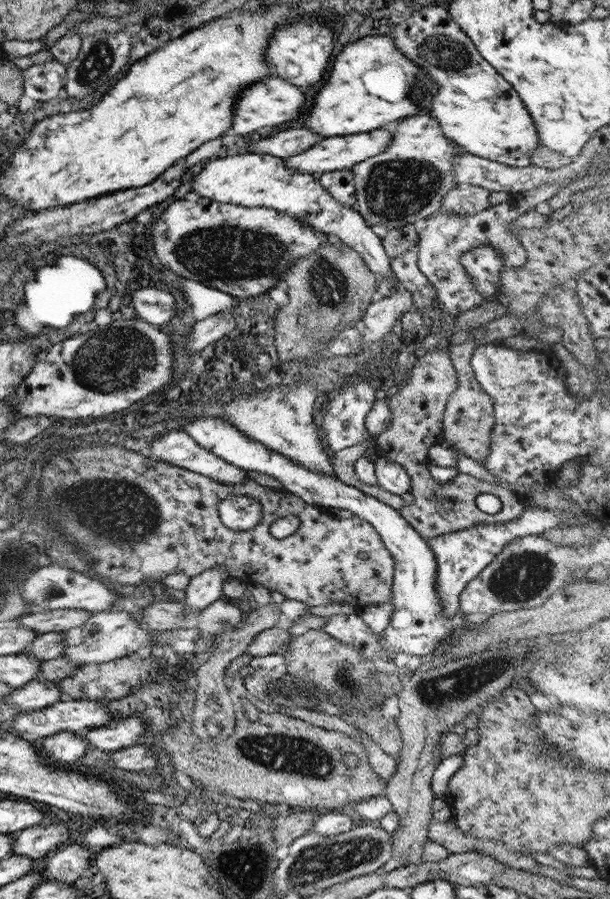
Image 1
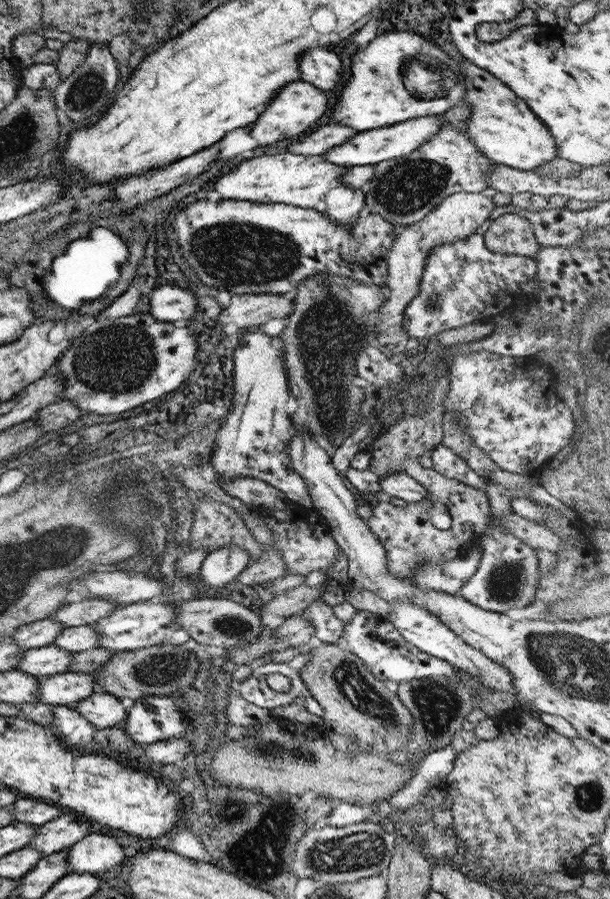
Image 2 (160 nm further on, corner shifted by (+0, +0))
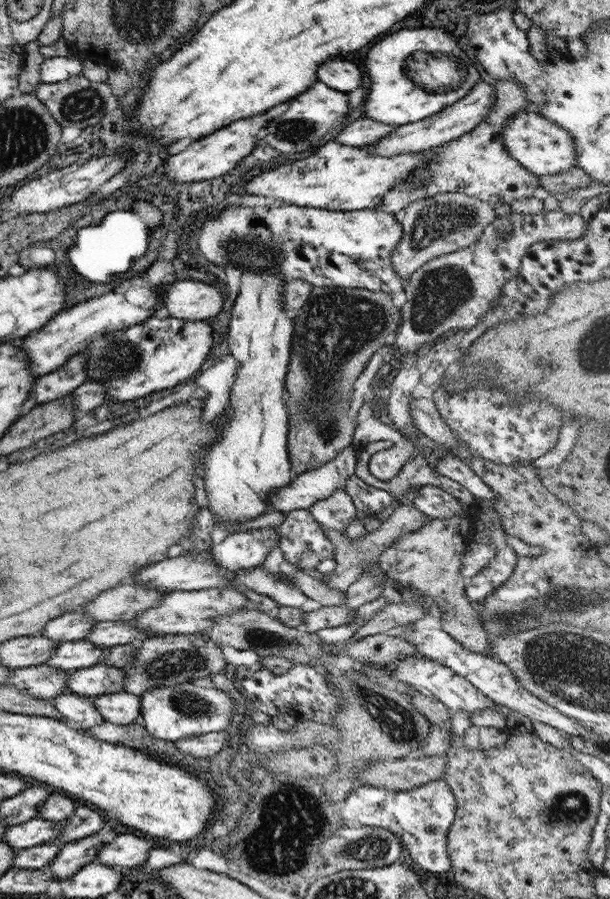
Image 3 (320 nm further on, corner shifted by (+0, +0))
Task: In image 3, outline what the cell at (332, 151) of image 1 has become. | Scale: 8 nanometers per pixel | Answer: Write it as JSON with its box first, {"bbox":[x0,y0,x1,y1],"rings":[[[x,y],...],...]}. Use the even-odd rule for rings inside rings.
{"bbox":[363,80,496,157],"rings":[[[485,80],[477,81],[474,87],[472,87],[463,98],[446,106],[445,109],[439,111],[437,114],[432,114],[417,122],[409,122],[401,126],[395,126],[393,132],[390,132],[387,136],[371,144],[366,144],[366,146],[363,147],[369,149],[376,155],[383,155],[384,157],[395,156],[405,151],[417,152],[433,150],[454,138],[459,138],[459,136],[466,132],[471,132],[471,130],[487,116],[490,106],[494,103],[495,97],[496,92],[493,86],[489,86],[488,82]]]}

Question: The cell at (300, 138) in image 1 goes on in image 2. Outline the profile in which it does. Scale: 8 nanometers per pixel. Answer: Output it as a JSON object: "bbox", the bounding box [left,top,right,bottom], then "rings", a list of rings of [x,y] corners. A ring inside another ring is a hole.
{"bbox":[286,123,358,155],"rings":[[[326,123],[318,126],[309,135],[303,135],[297,141],[294,141],[287,147],[286,151],[291,154],[302,155],[323,155],[332,146],[339,146],[352,136],[355,136],[358,130],[349,125],[343,126],[339,123]]]}

